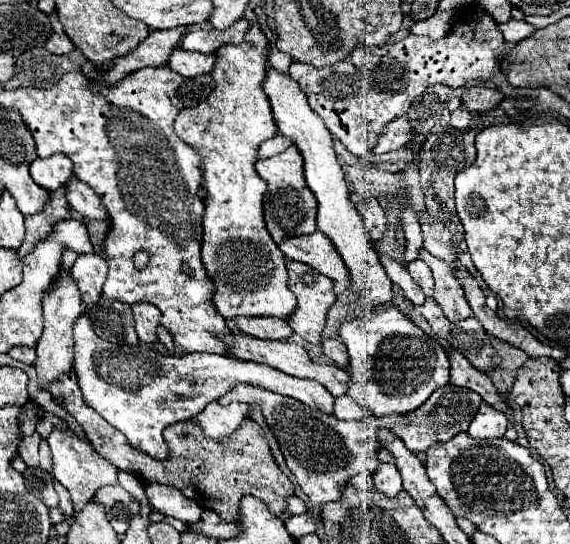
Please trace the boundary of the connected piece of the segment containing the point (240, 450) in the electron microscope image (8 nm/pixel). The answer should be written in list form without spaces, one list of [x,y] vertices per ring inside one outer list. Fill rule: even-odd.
[[[75,371],[61,375],[61,379],[49,385],[49,393],[53,395],[57,405],[61,405],[69,415],[77,419],[77,423],[81,423],[87,439],[91,441],[91,445],[97,449],[99,455],[103,455],[113,465],[139,477],[145,483],[161,483],[177,487],[199,505],[217,511],[225,521],[235,521],[239,517],[239,499],[247,493],[259,497],[275,515],[281,515],[285,511],[285,501],[295,493],[295,485],[275,463],[269,441],[263,429],[253,419],[243,421],[241,427],[225,441],[207,439],[201,427],[193,421],[173,423],[163,431],[169,455],[165,461],[157,461],[147,453],[133,449],[133,445],[125,441],[125,435],[117,433],[117,429],[107,425],[89,405],[85,405],[77,385]]]

